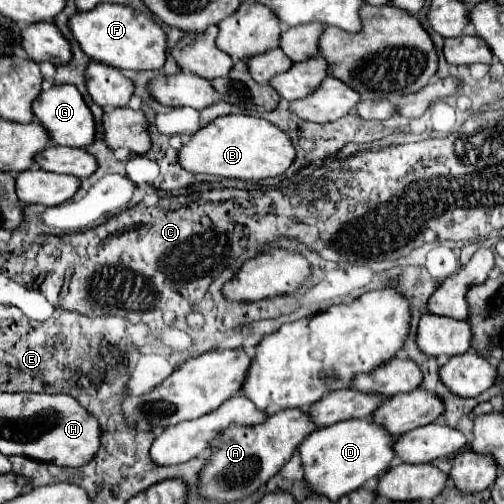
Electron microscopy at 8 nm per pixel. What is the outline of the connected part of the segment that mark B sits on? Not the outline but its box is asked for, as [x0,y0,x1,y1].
[178,116,294,180]

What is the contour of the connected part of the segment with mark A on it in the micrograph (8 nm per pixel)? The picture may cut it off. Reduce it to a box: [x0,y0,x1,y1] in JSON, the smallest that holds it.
[200,408,318,502]

